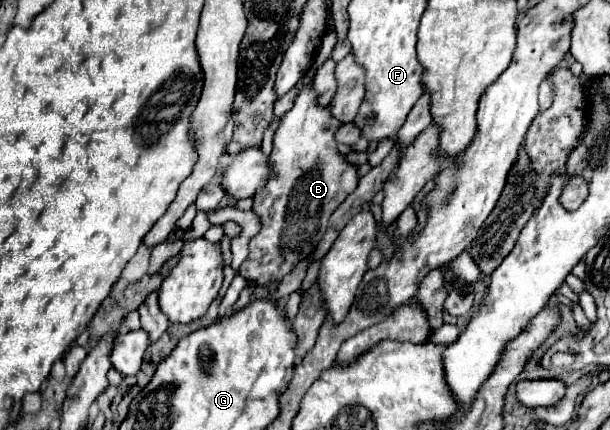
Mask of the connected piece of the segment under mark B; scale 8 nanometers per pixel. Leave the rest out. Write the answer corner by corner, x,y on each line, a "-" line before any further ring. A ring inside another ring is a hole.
308,83
300,91
294,107
284,115
284,119
280,121
280,127
274,133
274,149
272,149
272,155
268,161
272,175
268,177
264,187
258,189
254,195
252,211
260,219
260,233
256,237
252,237
252,241
248,245
250,253
240,267
240,275
246,281
256,281
256,285
260,285
260,287
270,285
272,281
280,283
284,275
288,275
302,259
306,259
316,249
316,245
324,237
328,217
356,189
356,185
358,185
356,165
348,163
336,151
334,133
338,131
338,127
340,127
340,123
332,117
328,107
316,107
316,95
312,91
312,85

